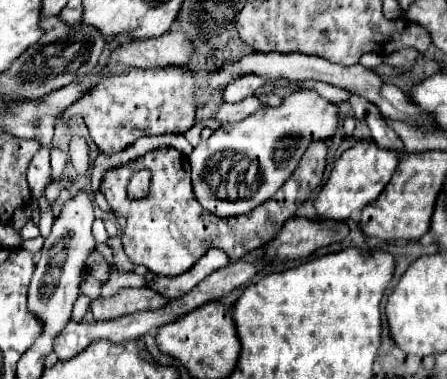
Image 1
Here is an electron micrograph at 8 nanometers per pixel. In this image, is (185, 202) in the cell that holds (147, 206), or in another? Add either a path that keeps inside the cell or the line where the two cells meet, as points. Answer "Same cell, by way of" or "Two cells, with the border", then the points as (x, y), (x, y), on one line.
Same cell, by way of (166, 202)

